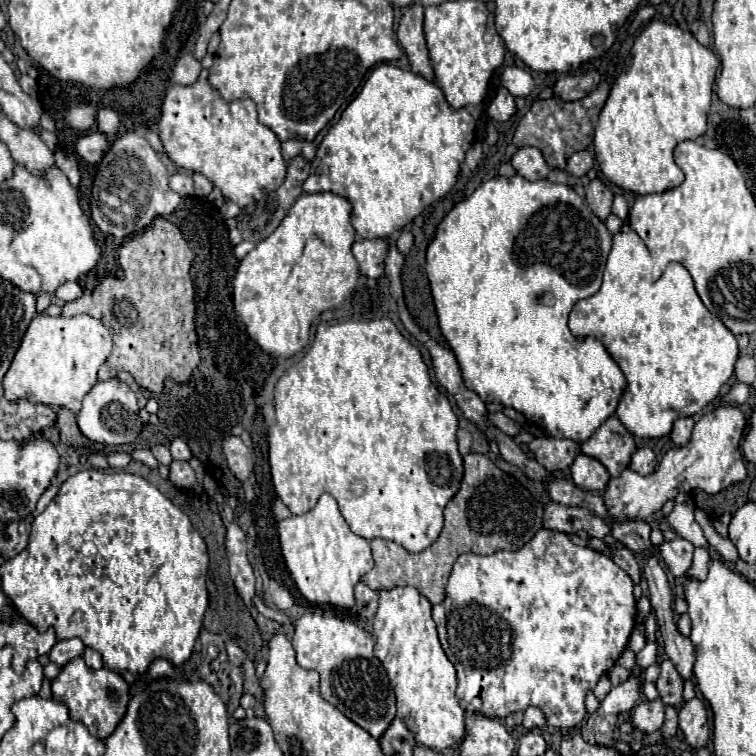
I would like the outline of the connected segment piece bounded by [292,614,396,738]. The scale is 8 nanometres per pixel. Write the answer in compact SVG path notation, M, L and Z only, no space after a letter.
M304 614L296 622L292 636L300 666L320 674L320 694L346 718L380 738L396 718L396 698L380 660L374 656L374 638L354 622L324 614Z

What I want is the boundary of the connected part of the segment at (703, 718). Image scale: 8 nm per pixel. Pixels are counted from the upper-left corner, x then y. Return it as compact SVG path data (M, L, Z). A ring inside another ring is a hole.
M692 698L684 702L680 708L680 728L686 736L688 746L702 748L706 746L710 738L710 726L708 726L708 712L700 698Z

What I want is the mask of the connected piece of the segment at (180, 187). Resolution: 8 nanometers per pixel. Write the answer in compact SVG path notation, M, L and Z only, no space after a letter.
M172 174L170 176L170 188L174 192L178 192L182 198L190 198L194 196L194 182L192 182L192 176L190 174Z

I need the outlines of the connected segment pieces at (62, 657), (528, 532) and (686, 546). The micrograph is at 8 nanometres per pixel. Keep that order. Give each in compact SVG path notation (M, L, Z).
M68 638L68 640L58 640L56 644L54 644L54 648L50 650L50 660L54 662L54 664L58 664L60 668L62 666L66 666L72 658L76 658L76 656L82 656L84 654L84 644L82 644L82 640L80 638Z
M470 452L464 456L464 480L462 480L458 494L448 502L448 508L444 512L444 528L442 528L438 540L420 554L410 554L402 546L394 544L392 540L382 540L382 538L372 540L370 544L372 544L372 554L374 554L374 568L362 576L362 582L366 586L370 586L372 590L390 590L396 586L412 586L418 592L422 592L432 604L440 604L446 596L446 584L448 584L448 578L452 572L452 564L456 562L456 558L462 552L474 552L474 554L488 556L498 550L518 550L518 548L526 546L536 536L536 532L544 528L542 516L544 516L546 500L548 500L546 492L532 494L522 482L520 484L512 482L508 478L508 474L504 474L488 456Z
M680 536L676 540L672 540L672 542L664 540L660 544L660 556L662 556L662 560L668 566L668 570L674 576L680 576L690 568L692 552L694 552L694 544L684 540L684 538L680 538Z

